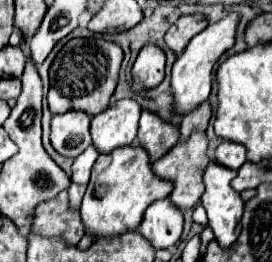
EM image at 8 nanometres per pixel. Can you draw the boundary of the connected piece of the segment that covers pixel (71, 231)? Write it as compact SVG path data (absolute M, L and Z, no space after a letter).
M64 190L54 200L44 202L36 208L34 232L48 234L48 236L60 236L68 244L76 246L80 238L84 236L84 224L78 212L80 210L72 210L68 206L68 194Z

